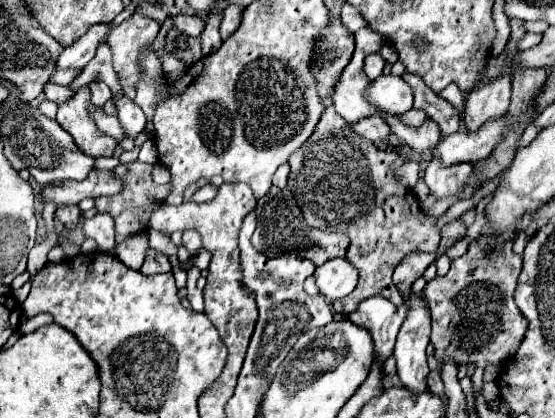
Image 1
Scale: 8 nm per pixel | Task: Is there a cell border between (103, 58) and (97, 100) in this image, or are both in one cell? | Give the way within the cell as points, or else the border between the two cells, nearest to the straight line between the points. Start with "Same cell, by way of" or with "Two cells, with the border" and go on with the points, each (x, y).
Two cells, with the border (89, 85), (95, 81), (105, 82), (108, 85), (108, 88), (110, 88), (110, 90), (114, 94)

